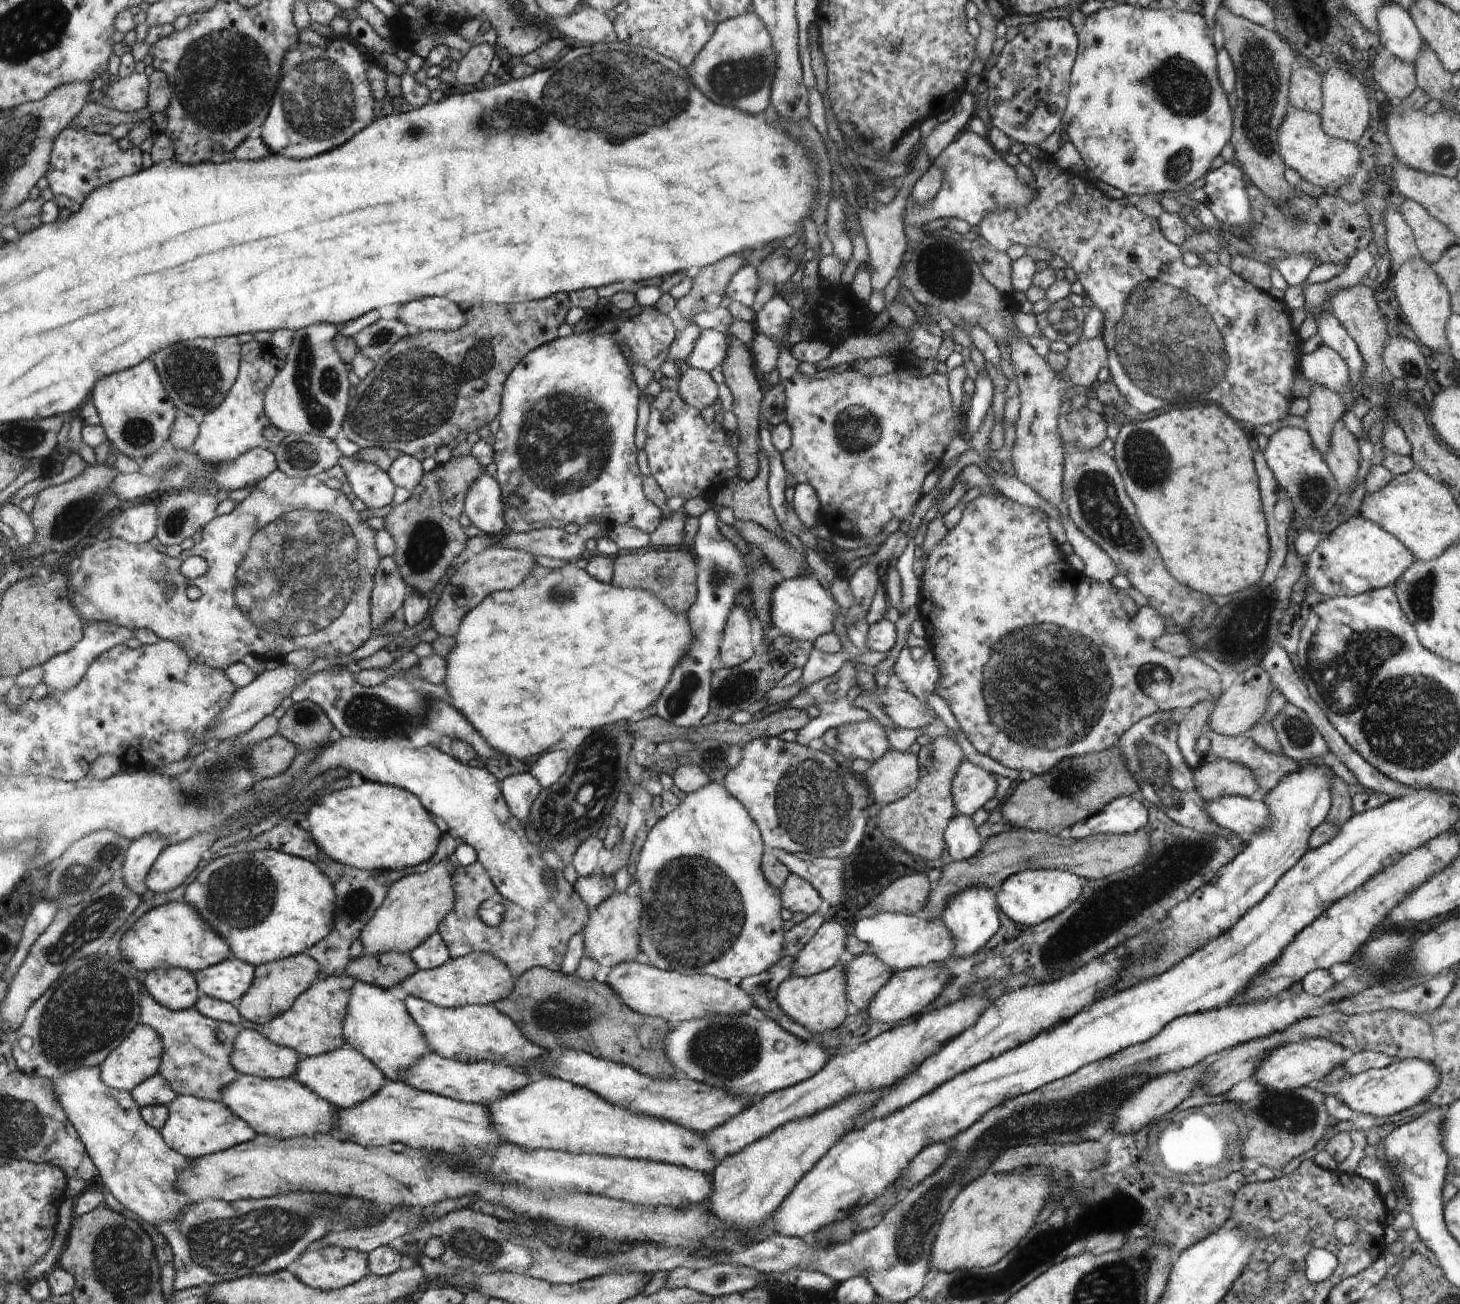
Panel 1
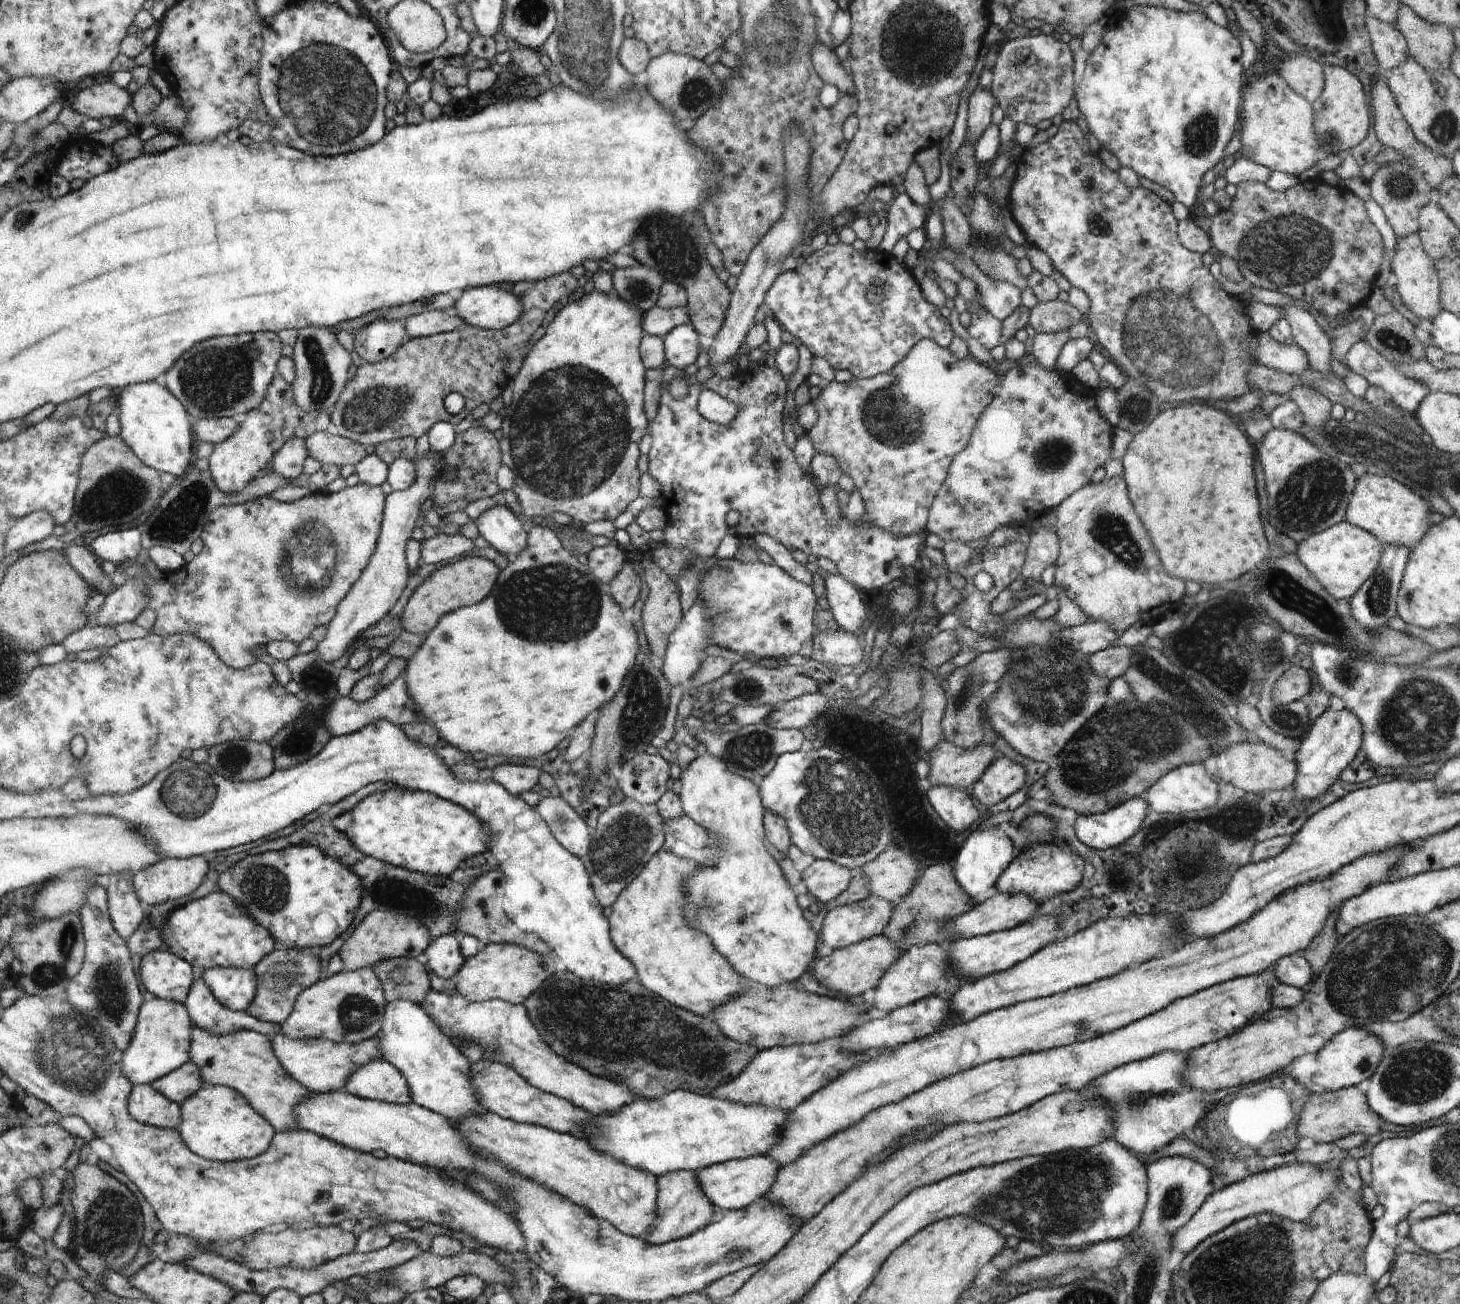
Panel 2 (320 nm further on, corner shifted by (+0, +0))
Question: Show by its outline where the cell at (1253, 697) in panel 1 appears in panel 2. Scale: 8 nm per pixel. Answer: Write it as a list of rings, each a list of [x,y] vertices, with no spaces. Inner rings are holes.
[[[1292,665],[1275,683],[1272,691],[1272,703],[1287,705],[1294,701],[1300,701],[1300,698],[1310,689],[1311,678],[1309,672],[1302,667]]]

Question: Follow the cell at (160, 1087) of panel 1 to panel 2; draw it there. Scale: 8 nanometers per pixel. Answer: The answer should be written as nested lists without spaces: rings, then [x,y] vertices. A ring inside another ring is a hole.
[[[194,1061],[186,1063],[182,1068],[175,1070],[171,1075],[158,1079],[151,1084],[168,1098],[180,1103],[185,1103],[191,1096],[198,1094],[203,1088],[213,1084],[203,1079],[200,1065]]]

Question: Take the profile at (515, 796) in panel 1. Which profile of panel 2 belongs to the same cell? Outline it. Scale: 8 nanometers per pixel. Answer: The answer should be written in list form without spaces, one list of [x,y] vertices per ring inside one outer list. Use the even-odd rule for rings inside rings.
[[[499,764],[493,768],[493,780],[516,796],[531,790],[538,783],[540,773],[538,768],[527,765]]]

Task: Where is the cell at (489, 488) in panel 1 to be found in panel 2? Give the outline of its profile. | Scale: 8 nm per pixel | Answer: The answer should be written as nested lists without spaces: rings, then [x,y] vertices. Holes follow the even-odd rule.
[[[505,505],[483,512],[475,524],[479,535],[503,554],[509,564],[529,546],[529,534],[522,529],[522,521]]]

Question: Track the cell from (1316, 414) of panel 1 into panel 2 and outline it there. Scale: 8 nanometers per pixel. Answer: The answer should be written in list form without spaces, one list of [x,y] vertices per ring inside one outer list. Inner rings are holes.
[[[1294,303],[1284,305],[1283,307],[1276,307],[1279,307],[1281,310],[1281,318],[1286,319],[1291,326],[1291,333],[1295,344],[1306,353],[1309,360],[1309,368],[1319,373],[1334,373],[1332,366],[1330,366],[1330,357],[1332,357],[1331,342],[1329,336],[1318,327],[1315,316],[1308,310],[1296,306]]]

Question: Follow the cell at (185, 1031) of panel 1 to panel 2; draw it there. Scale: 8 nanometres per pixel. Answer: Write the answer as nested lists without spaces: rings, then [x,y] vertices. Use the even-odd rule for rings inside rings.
[[[195,1025],[191,1057],[200,1065],[205,1081],[235,1088],[242,1093],[252,1108],[275,1127],[277,1133],[300,1130],[295,1109],[316,1093],[310,1092],[285,1071],[269,1037],[254,1031],[215,1035]]]

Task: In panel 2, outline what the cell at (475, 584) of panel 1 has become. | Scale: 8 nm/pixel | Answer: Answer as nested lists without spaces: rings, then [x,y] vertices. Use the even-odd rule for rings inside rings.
[[[467,556],[435,570],[420,586],[415,588],[402,613],[401,626],[404,631],[425,636],[439,620],[449,612],[481,602],[494,590],[499,578],[499,568],[482,557]]]

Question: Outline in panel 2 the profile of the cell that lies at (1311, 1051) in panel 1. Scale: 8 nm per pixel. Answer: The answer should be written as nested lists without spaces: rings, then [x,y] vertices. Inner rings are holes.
[[[1350,1027],[1329,1040],[1317,1053],[1318,1069],[1312,1081],[1326,1091],[1356,1087],[1356,1084],[1370,1078],[1386,1052],[1385,1042],[1372,1031],[1362,1027]]]

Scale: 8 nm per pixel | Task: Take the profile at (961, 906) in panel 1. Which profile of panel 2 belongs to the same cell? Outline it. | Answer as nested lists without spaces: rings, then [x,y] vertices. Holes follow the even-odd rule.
[[[998,825],[991,828],[982,828],[974,831],[964,842],[958,853],[956,862],[952,864],[953,872],[961,887],[971,896],[974,903],[978,896],[984,894],[988,888],[994,886],[999,876],[1014,862],[1014,858],[1020,850],[1014,847],[1012,839]]]

